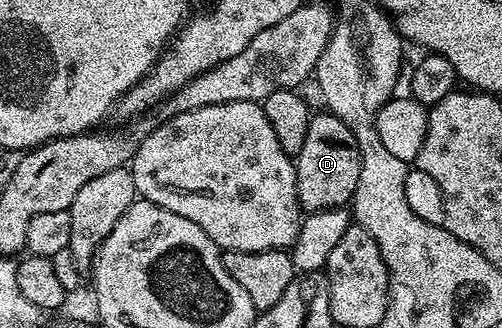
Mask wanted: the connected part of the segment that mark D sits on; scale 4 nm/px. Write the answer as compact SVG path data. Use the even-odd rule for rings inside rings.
M314 112L310 116L303 151L295 155L297 198L306 214L348 206L353 200L361 170L359 143L355 143L355 135L351 135L347 123L339 120L334 113L320 112Z

